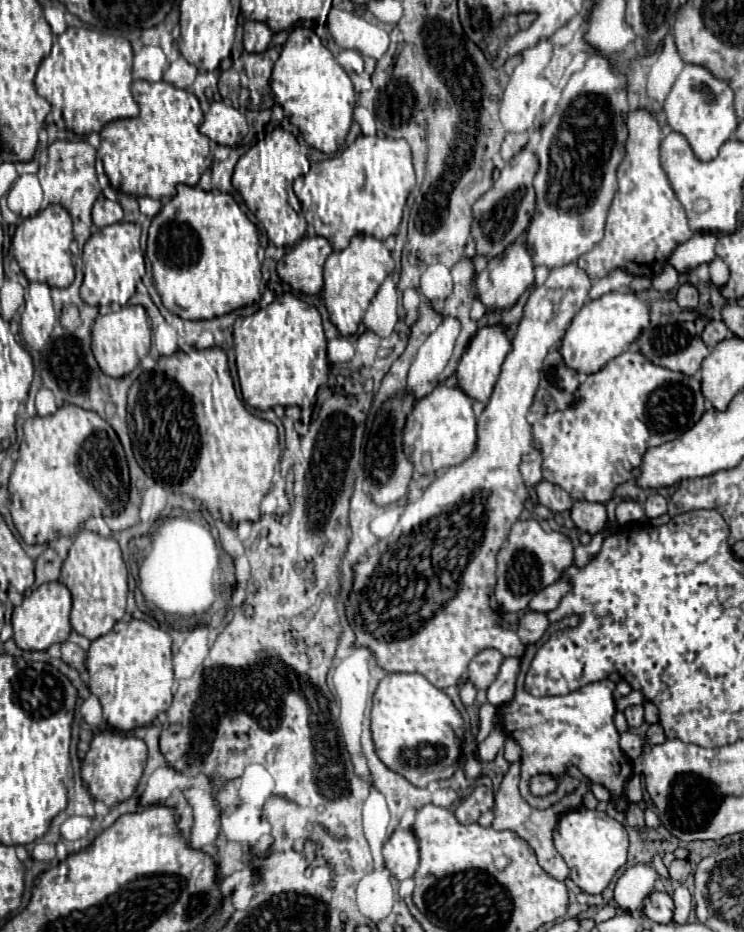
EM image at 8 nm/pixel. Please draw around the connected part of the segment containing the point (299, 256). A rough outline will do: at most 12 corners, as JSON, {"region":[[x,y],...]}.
{"region":[[307,235],[277,263],[293,289],[323,289],[327,239]]}

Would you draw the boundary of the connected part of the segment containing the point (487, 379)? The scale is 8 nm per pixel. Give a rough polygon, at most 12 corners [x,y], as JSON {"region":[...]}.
{"region":[[483,327],[457,367],[459,389],[489,401],[511,343]]}

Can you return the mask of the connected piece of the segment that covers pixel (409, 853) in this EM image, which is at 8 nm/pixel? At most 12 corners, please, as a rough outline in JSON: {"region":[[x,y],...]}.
{"region":[[411,829],[395,831],[383,847],[397,881],[413,877],[419,847]]}

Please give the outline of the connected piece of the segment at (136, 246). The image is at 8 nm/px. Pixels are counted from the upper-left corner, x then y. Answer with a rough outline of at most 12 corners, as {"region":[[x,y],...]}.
{"region":[[141,227],[85,243],[81,299],[125,305],[146,273]]}

